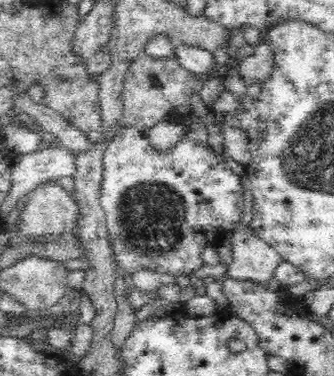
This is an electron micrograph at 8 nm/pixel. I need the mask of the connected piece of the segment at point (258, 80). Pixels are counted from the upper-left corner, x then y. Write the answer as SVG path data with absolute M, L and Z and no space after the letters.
M258 41L254 47L254 54L238 64L237 72L247 86L260 84L263 86L270 78L275 66L275 54L268 42Z

